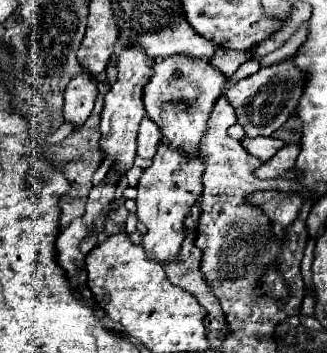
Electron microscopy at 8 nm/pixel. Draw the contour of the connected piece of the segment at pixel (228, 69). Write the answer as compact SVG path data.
M217 49L213 59L211 59L211 65L215 69L219 69L227 81L233 77L233 73L245 63L251 59L251 51L235 51L235 49Z

